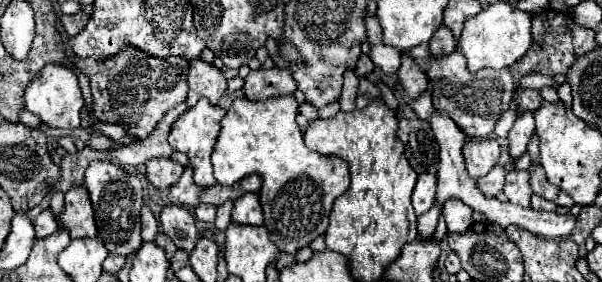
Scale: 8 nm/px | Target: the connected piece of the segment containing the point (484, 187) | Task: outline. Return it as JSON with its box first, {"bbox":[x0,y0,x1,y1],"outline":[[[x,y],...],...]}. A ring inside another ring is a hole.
{"bbox":[477,165,505,197],"outline":[[[497,165],[495,169],[491,169],[491,173],[477,181],[477,187],[483,191],[485,197],[497,197],[497,193],[501,193],[505,187],[505,175],[505,169]]]}

